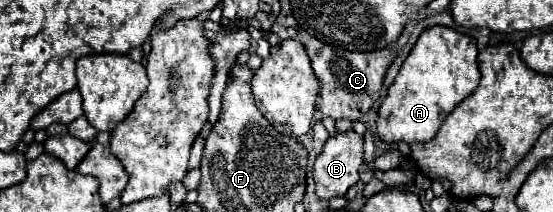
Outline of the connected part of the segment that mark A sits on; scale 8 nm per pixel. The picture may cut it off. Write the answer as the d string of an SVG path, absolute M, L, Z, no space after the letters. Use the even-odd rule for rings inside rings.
M449 27L425 29L401 65L377 115L377 135L385 143L419 143L437 135L445 117L479 85L477 41Z

